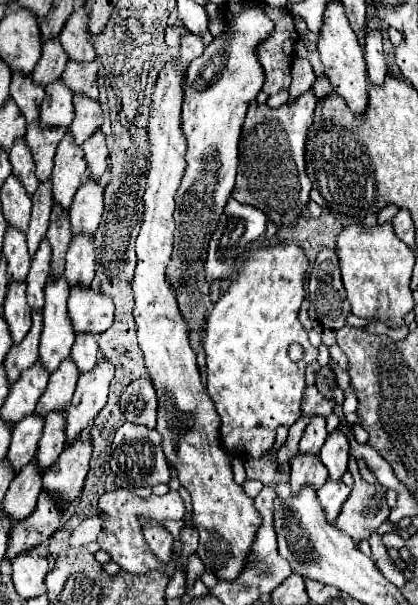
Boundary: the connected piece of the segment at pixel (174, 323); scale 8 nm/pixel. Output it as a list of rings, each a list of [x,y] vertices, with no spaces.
[[[184,34],[180,40],[180,58],[166,63],[158,72],[148,120],[148,168],[144,186],[144,218],[136,236],[136,274],[132,280],[136,300],[138,344],[144,352],[146,370],[150,372],[158,398],[155,429],[162,436],[162,448],[168,462],[176,468],[180,484],[192,496],[194,526],[200,534],[198,556],[218,580],[234,582],[246,568],[262,516],[254,508],[254,500],[234,482],[230,456],[220,446],[218,426],[220,416],[210,400],[196,364],[196,352],[190,346],[188,326],[180,314],[176,292],[166,276],[166,268],[174,252],[174,194],[186,170],[186,136],[182,134],[182,102],[185,74],[194,58],[204,50],[204,40],[198,34]]]

